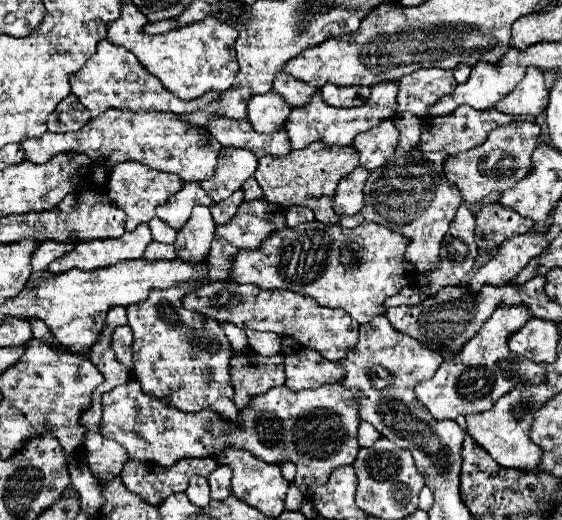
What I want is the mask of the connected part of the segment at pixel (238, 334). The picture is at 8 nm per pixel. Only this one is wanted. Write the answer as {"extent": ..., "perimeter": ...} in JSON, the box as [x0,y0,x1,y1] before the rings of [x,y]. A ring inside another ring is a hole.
{"extent":[221,324,247,352],"perimeter":[[[221,324],[221,328],[225,328],[225,334],[229,336],[229,342],[233,346],[233,352],[243,352],[247,348],[247,334],[245,330],[233,326],[233,324]]]}

